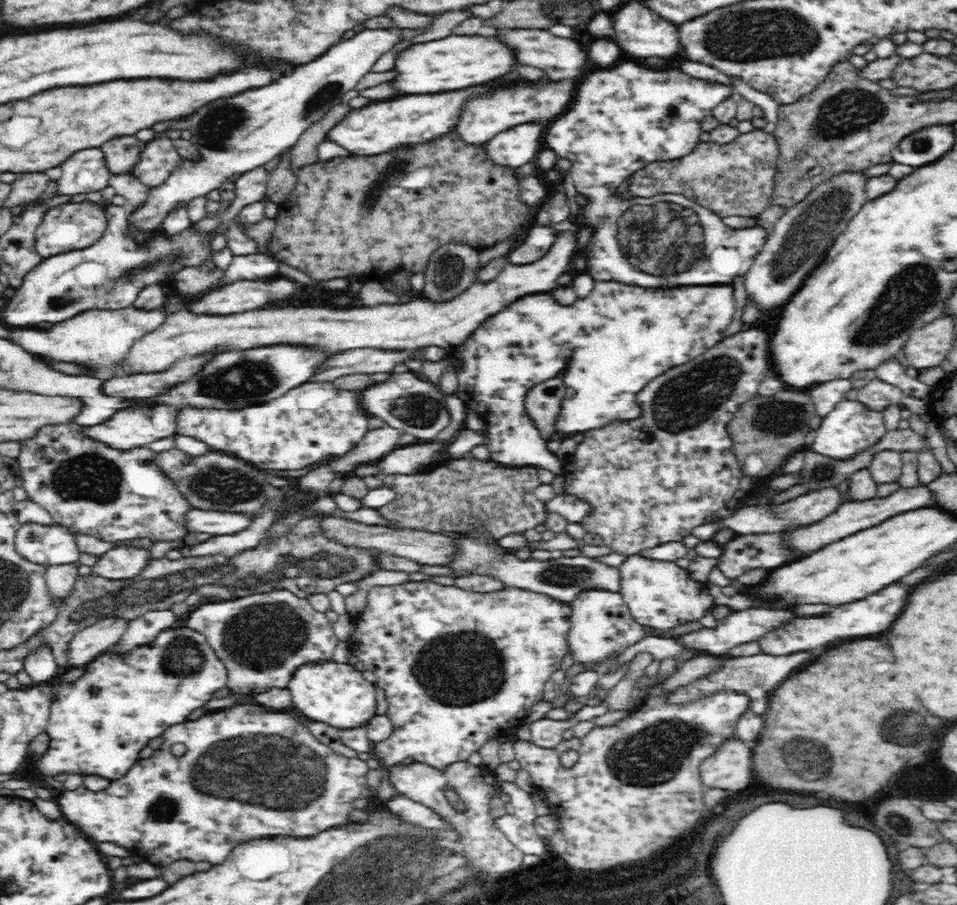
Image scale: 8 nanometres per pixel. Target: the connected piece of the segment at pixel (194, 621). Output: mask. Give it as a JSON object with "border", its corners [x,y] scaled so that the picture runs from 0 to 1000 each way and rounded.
{"border":[[[284,652],[284,654],[265,656],[265,659],[245,661],[241,664],[232,663],[211,667],[196,678],[196,683],[192,685],[192,694],[203,696],[215,705],[224,723],[232,727],[238,740],[238,760],[255,767],[274,765],[282,758],[290,758],[290,760],[301,758],[301,751],[305,749],[305,745],[313,734],[322,729],[347,730],[351,714],[356,708],[340,677],[330,674],[320,660],[312,660],[299,652]]]}

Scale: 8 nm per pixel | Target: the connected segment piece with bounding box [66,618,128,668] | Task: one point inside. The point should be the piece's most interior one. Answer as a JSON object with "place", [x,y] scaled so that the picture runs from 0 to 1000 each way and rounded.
{"place":[90,713]}

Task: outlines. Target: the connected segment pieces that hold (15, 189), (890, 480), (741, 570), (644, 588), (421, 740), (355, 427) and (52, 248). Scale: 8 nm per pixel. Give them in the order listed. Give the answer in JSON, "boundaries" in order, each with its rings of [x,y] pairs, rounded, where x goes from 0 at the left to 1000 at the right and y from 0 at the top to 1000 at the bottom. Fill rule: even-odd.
{"boundaries":[[[[38,190],[38,192],[21,192],[19,200],[15,201],[15,203],[11,206],[13,214],[8,217],[6,225],[4,225],[2,229],[11,230],[21,225],[27,225],[34,222],[38,223],[50,218],[53,215],[53,213],[50,212],[50,208],[52,208],[52,201],[53,199],[50,192],[42,192],[40,190]]],[[[924,497],[911,502],[904,518],[909,523],[913,535],[936,535],[944,522],[943,501],[935,497]]],[[[815,590],[775,592],[759,601],[757,612],[750,619],[750,630],[757,639],[763,641],[763,645],[769,645],[788,628],[811,628],[821,621],[821,614],[813,610],[813,601]]],[[[662,612],[652,619],[648,630],[651,632],[650,654],[648,656],[652,660],[661,684],[679,697],[700,701],[702,696],[708,696],[719,687],[730,686],[738,674],[747,670],[744,660],[738,654],[736,645],[727,645],[723,642],[718,630],[706,625],[705,620],[681,619]]],[[[424,643],[412,648],[388,648],[383,650],[383,667],[379,676],[372,682],[372,694],[365,703],[364,710],[369,724],[377,729],[382,739],[391,743],[394,747],[393,759],[402,765],[404,776],[404,789],[410,800],[409,812],[399,820],[391,822],[390,833],[397,842],[401,842],[404,850],[410,845],[418,845],[420,840],[432,840],[432,842],[448,844],[449,846],[464,849],[473,842],[487,841],[491,833],[501,831],[505,822],[511,820],[522,811],[532,810],[548,800],[548,793],[554,789],[556,780],[560,780],[569,754],[585,740],[587,728],[592,720],[590,710],[591,697],[596,694],[597,670],[595,666],[578,662],[576,659],[533,648],[525,654],[495,654],[480,650],[479,648],[464,648],[458,643]]],[[[324,420],[286,442],[257,451],[209,450],[194,445],[183,453],[184,478],[203,482],[220,497],[240,499],[240,504],[278,522],[311,519],[362,506],[374,497],[387,469],[391,469],[391,459],[380,450],[378,432],[355,428],[345,420]]],[[[92,221],[83,224],[66,224],[48,231],[46,241],[38,256],[38,276],[44,285],[50,285],[66,278],[90,274],[107,261],[111,252],[109,230]]]]}

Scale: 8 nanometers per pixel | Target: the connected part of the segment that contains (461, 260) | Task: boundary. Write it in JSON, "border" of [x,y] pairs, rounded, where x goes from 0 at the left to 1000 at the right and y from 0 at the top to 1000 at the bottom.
{"border":[[[470,266],[448,283],[447,314],[443,325],[454,331],[470,331],[497,309],[499,276],[491,266]]]}

